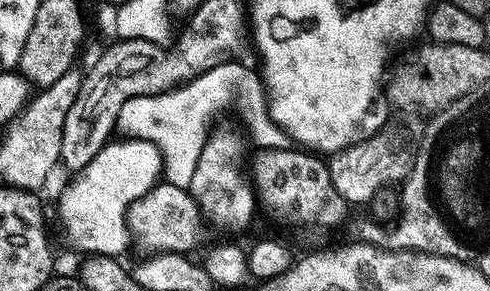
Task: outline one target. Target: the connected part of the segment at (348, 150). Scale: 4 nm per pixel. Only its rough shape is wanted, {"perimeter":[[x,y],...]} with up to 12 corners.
{"perimeter":[[383,128],[329,159],[347,203],[375,197],[413,166],[405,136]]}

